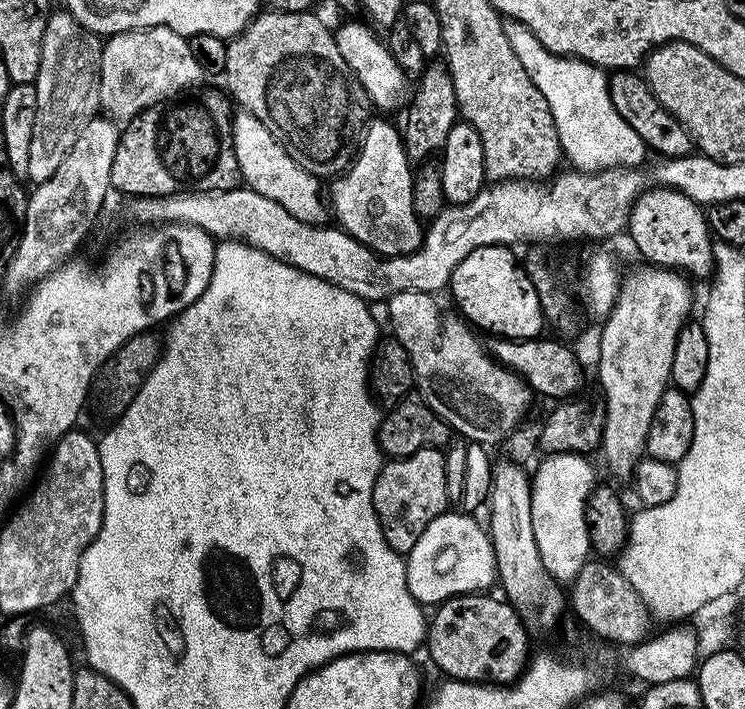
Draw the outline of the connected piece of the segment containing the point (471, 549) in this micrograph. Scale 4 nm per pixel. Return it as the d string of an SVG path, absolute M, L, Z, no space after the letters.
M460 510L443 512L426 530L422 530L422 538L414 542L414 546L406 553L404 565L406 566L406 586L410 586L410 594L421 602L436 600L443 602L457 594L480 594L491 584L495 585L498 580L496 573L496 554L492 549L492 538L488 535L488 529L483 523L476 521L477 517L465 514Z

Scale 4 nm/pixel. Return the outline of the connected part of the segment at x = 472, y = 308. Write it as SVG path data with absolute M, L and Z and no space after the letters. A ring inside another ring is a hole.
M503 244L470 250L470 254L458 262L458 270L454 270L450 293L456 299L459 315L481 333L493 332L493 337L505 340L534 340L546 325L544 308L531 275L526 268L524 272L512 252L515 251Z

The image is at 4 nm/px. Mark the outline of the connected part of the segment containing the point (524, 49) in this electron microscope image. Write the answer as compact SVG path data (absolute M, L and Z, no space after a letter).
M512 22L507 25L508 38L518 54L518 62L526 66L526 74L542 90L554 114L554 126L560 135L560 150L578 172L605 172L607 168L634 168L643 165L646 149L642 138L614 110L608 93L609 77L605 69L570 56L548 52L526 26Z

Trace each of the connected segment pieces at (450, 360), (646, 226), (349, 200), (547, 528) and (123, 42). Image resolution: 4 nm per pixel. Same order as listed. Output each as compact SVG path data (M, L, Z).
M406 290L386 301L392 319L391 335L410 354L419 399L448 423L457 437L485 446L499 440L501 443L508 433L525 423L524 415L534 393L521 376L497 362L489 349L480 345L481 337L455 311L443 312L436 300L431 292Z
M671 188L648 190L637 200L628 215L627 235L632 235L632 244L640 251L641 261L657 268L692 276L711 277L713 235L708 226L708 217L701 205L694 203L686 194Z
M372 120L364 132L364 141L351 157L350 163L343 172L331 181L332 196L330 192L330 212L335 223L350 233L358 242L362 242L381 257L408 256L417 252L424 241L426 231L422 220L417 216L412 197L412 181L414 175L413 165L410 163L404 142L401 139L401 129L396 128L388 120Z
M558 452L545 455L543 459L540 465L535 465L536 476L534 472L531 477L534 538L546 570L550 570L558 582L571 582L590 559L584 507L598 480L587 455Z
M166 26L153 28L135 28L132 32L119 32L103 41L101 78L100 78L100 108L111 119L117 122L135 120L136 115L155 108L161 102L171 101L183 88L188 88L195 82L200 72L199 64L194 60L185 37L179 36Z

